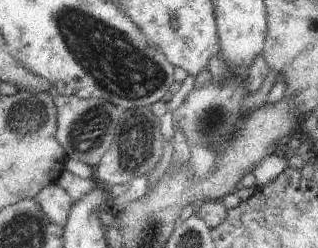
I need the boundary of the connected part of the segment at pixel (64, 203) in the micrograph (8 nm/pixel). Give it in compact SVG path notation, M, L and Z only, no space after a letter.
M60 182L48 186L36 199L53 222L60 224L63 228L68 225L70 209L74 205L74 200L70 192L63 188Z

